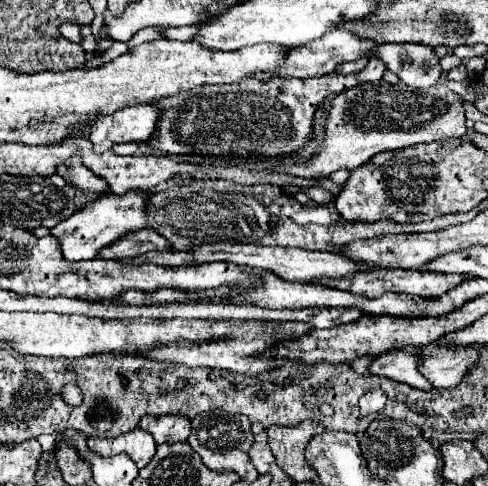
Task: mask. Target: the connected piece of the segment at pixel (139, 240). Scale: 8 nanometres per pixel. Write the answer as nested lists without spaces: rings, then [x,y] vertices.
[[[143,228],[141,232],[133,232],[133,236],[125,236],[121,244],[113,244],[113,248],[107,248],[101,252],[101,258],[113,258],[113,260],[131,260],[137,256],[143,256],[151,250],[169,250],[171,244],[161,234],[153,232],[153,228]]]

